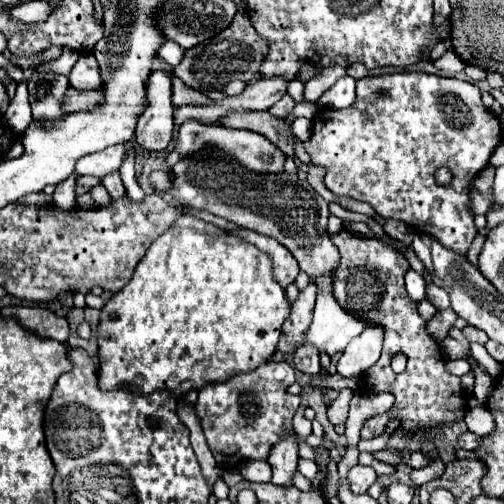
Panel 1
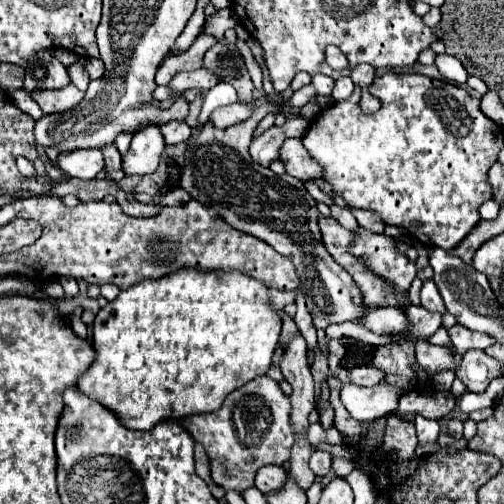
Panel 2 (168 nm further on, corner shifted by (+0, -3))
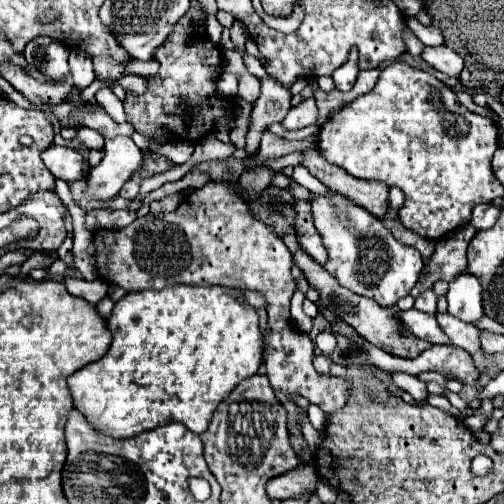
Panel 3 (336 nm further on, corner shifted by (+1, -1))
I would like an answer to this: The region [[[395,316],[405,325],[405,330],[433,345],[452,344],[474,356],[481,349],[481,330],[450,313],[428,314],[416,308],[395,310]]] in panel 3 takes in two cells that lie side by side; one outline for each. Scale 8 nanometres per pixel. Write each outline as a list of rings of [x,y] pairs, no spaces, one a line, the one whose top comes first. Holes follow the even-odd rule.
[[[416,308],[395,310],[395,316],[405,325],[405,330],[420,339],[424,339],[433,345],[450,344],[448,336],[446,336],[436,320],[435,314],[428,314],[418,311]]]
[[[437,312],[435,317],[443,333],[448,336],[450,344],[465,349],[471,356],[481,349],[481,330],[478,327],[453,317],[447,312]]]

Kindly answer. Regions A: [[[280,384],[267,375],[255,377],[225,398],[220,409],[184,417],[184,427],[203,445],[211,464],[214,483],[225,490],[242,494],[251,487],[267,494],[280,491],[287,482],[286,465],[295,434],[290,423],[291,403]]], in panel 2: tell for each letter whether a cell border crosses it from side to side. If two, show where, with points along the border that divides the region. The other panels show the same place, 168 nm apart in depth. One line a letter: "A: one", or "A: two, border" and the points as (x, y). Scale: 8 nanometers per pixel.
A: two, border (284, 466), (276, 464), (263, 466), (254, 477), (254, 485)

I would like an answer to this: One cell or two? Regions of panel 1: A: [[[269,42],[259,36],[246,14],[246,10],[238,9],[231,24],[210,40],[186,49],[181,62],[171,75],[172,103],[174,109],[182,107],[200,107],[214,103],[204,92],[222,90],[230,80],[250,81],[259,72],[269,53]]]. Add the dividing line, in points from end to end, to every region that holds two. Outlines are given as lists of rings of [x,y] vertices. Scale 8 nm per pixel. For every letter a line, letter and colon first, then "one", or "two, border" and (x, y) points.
A: two, border (174, 75), (190, 87), (203, 92)

